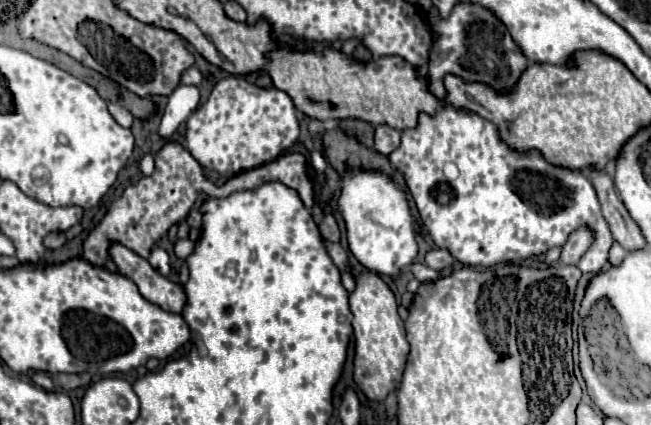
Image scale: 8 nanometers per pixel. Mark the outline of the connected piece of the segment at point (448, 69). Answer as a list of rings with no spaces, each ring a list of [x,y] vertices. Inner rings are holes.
[[[458,3],[448,19],[440,19],[436,9],[432,9],[430,19],[434,21],[434,31],[440,33],[440,39],[430,49],[430,67],[428,67],[430,91],[436,97],[442,97],[442,93],[444,93],[444,87],[442,87],[444,73],[456,73],[456,75],[464,77],[466,81],[484,81],[498,91],[510,91],[512,85],[516,83],[516,79],[520,77],[520,73],[528,67],[528,59],[514,45],[508,31],[486,9],[480,9],[470,3]]]

